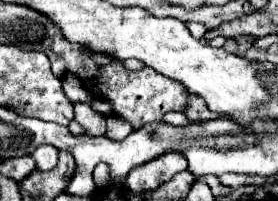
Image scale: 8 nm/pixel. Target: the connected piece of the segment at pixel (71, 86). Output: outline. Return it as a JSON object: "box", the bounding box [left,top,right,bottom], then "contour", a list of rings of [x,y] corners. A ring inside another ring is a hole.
{"box":[64,74,92,102],"contour":[[[66,74],[64,76],[64,92],[68,94],[68,98],[70,98],[70,102],[92,102],[92,94],[82,86],[82,82],[80,82],[80,78],[76,78],[74,74]]]}

